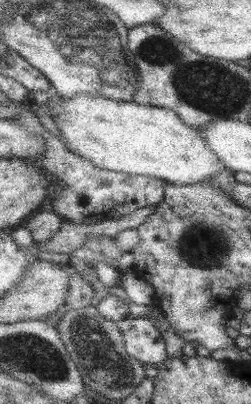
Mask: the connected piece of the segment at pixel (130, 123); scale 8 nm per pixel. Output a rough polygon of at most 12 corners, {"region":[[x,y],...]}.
{"region":[[87,93],[47,122],[95,167],[177,185],[230,171],[171,109]]}

